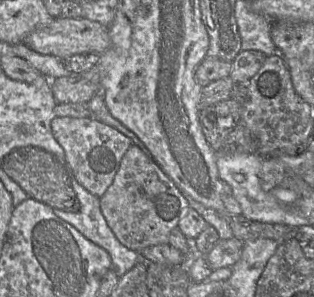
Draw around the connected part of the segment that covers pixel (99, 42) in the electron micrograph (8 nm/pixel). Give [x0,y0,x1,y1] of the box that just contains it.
[23,18,111,59]

